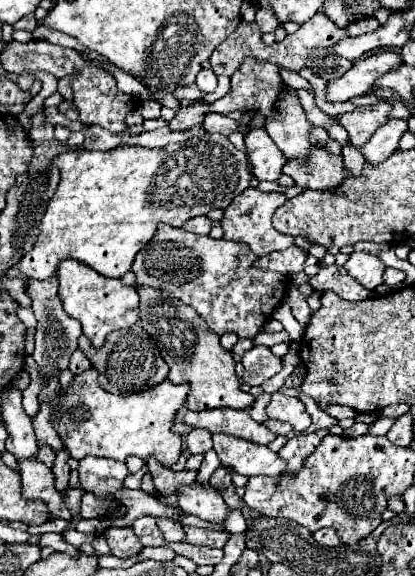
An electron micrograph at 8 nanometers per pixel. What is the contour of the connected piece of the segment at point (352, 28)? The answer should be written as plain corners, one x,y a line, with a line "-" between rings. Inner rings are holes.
360,18
360,20
352,22
352,24
348,24
348,26
346,26
346,32
348,32
350,36
360,36
360,34
374,32
378,26
380,26
380,24
378,24
376,18

